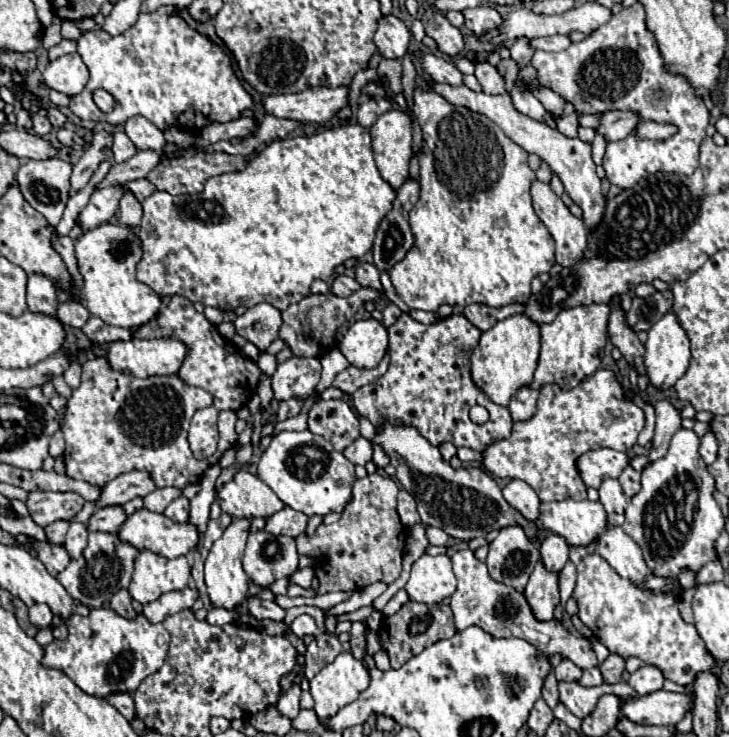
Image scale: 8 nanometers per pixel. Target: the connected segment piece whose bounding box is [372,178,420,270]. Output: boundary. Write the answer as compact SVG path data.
M408 178L396 192L392 210L382 218L382 224L378 226L372 246L374 266L378 270L390 270L412 248L414 240L408 224L408 212L418 202L418 192L420 192L418 180Z

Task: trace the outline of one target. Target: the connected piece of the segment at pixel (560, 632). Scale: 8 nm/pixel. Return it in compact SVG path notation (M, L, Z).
M460 550L460 552L452 554L450 560L454 566L454 576L458 578L458 588L456 588L454 596L450 598L452 600L450 608L454 612L458 630L464 630L464 628L476 624L496 638L510 638L510 636L524 638L524 640L532 642L546 656L552 656L558 652L564 658L570 658L582 670L598 666L596 654L594 654L588 638L574 638L572 634L568 634L568 630L560 622L554 622L554 620L538 622L534 618L524 594L516 592L514 588L510 588L506 584L494 582L486 570L486 564L476 560L472 550Z

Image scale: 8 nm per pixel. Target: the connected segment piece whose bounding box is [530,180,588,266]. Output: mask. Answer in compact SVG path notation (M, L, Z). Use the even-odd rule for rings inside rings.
M532 182L534 210L556 242L556 262L560 266L574 266L582 260L588 246L588 230L584 222L570 214L564 202L544 182Z

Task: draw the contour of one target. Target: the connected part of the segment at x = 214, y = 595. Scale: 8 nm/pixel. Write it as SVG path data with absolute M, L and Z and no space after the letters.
M246 518L234 520L224 530L224 534L212 544L212 550L208 552L206 566L204 566L204 580L206 580L206 588L208 588L208 596L212 600L212 606L216 606L216 608L234 610L246 600L250 578L242 570L242 554L244 554L244 544L248 538L248 528L250 528L250 520L246 520Z

